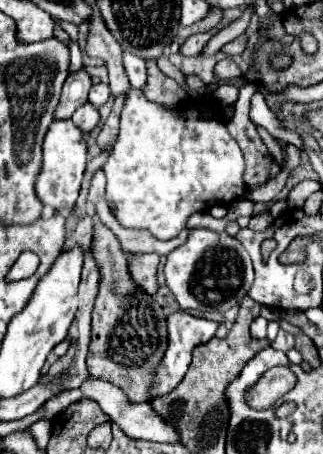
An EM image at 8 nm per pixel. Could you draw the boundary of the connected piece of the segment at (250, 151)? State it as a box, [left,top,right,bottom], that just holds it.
[226,81,274,187]

